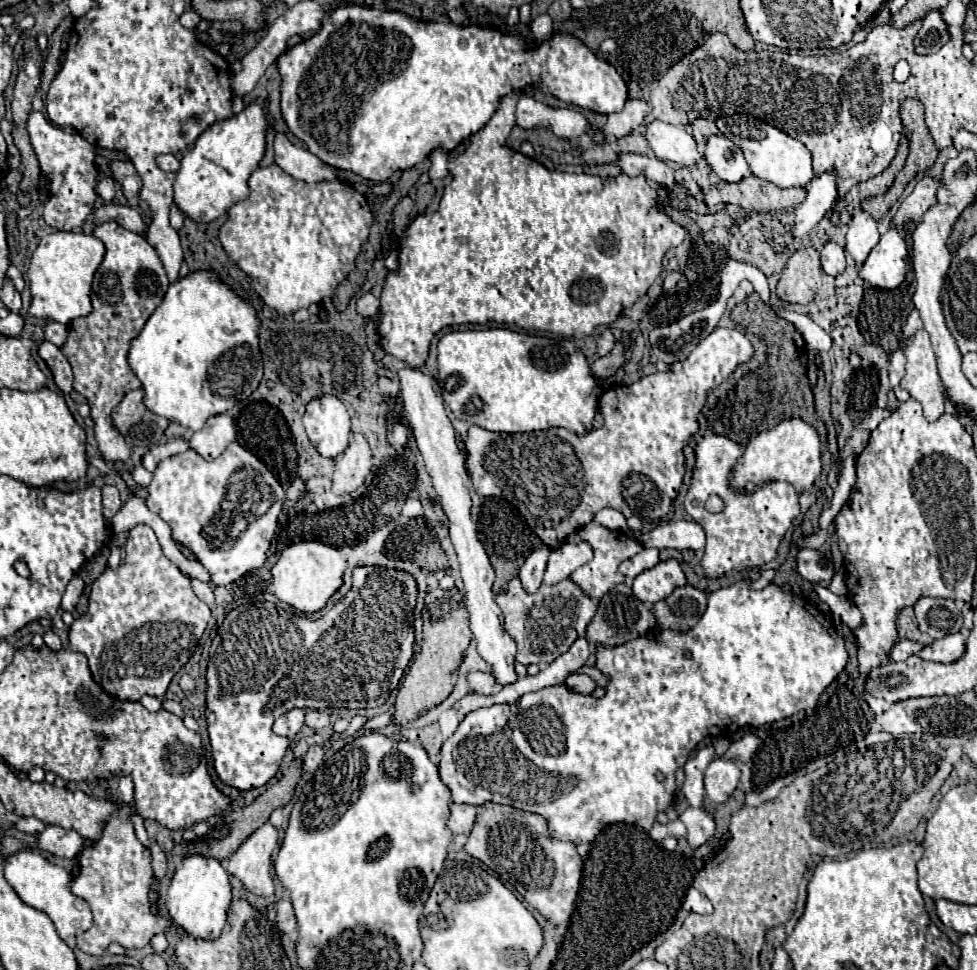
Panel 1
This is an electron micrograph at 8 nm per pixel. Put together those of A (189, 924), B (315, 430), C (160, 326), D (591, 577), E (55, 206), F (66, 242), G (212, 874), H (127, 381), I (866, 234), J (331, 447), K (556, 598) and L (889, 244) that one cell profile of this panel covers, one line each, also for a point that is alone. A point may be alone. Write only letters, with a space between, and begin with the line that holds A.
A G
B J
C
D
E
F
H
I
K
L

